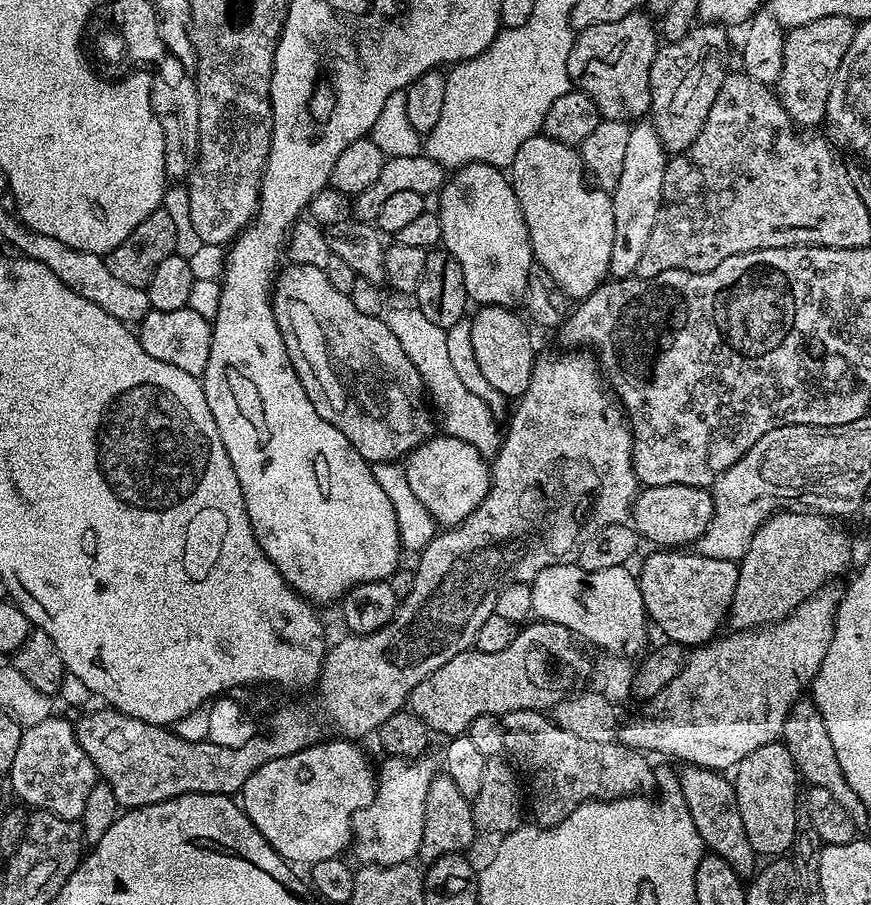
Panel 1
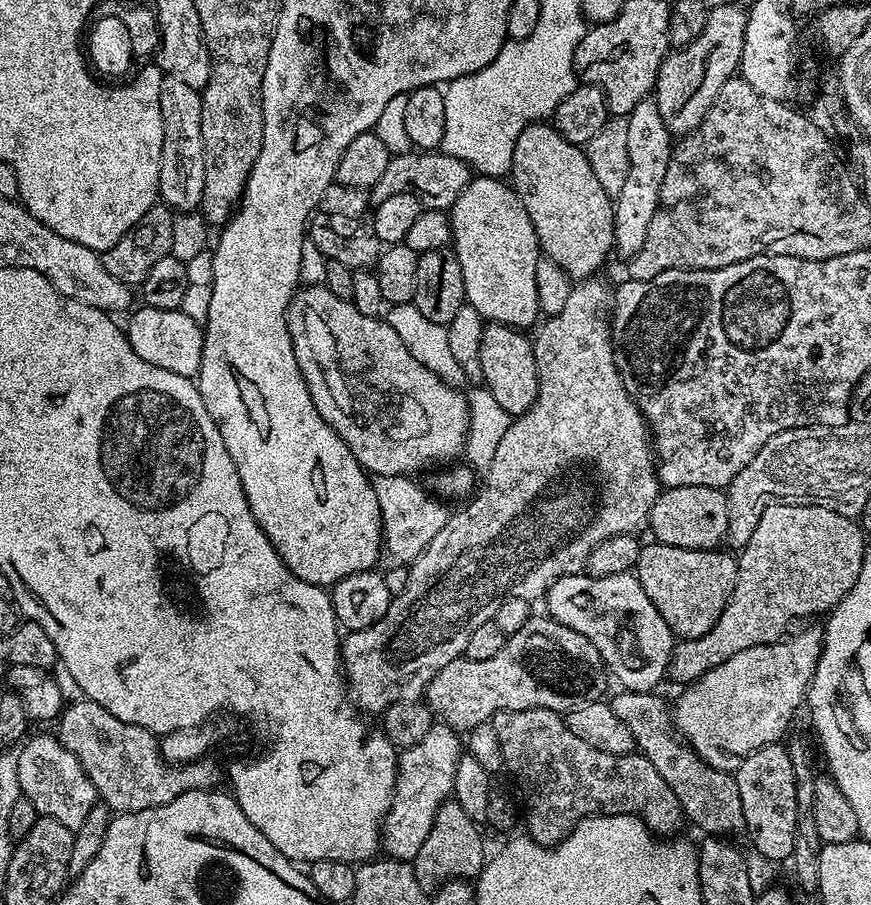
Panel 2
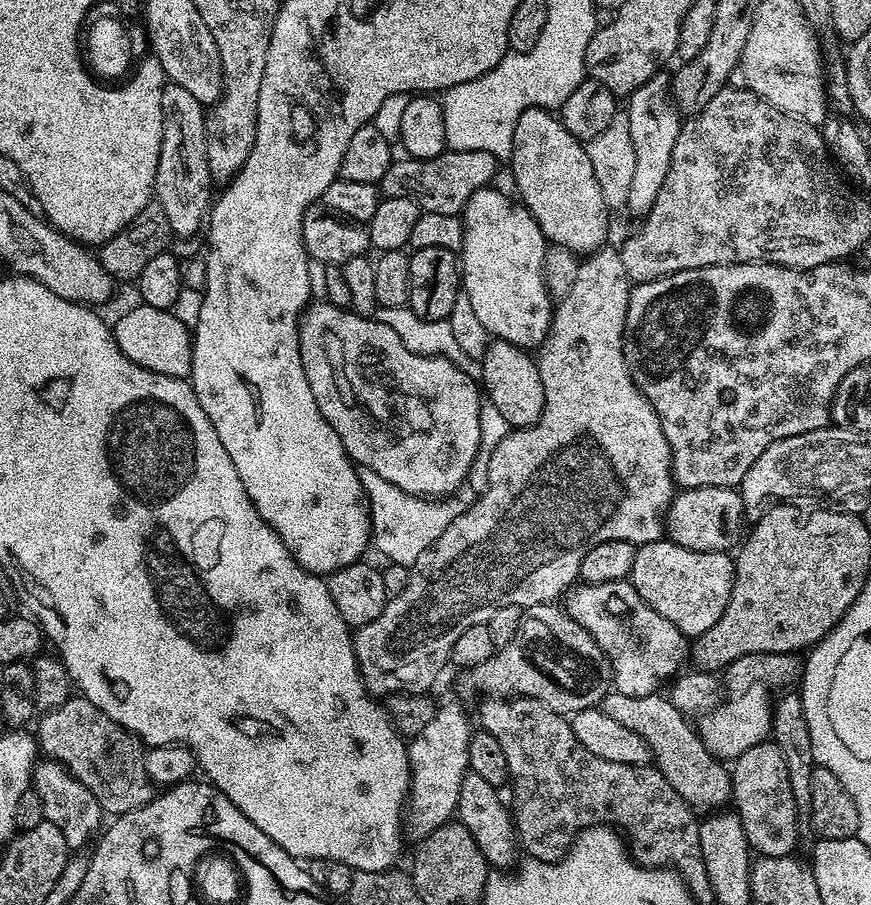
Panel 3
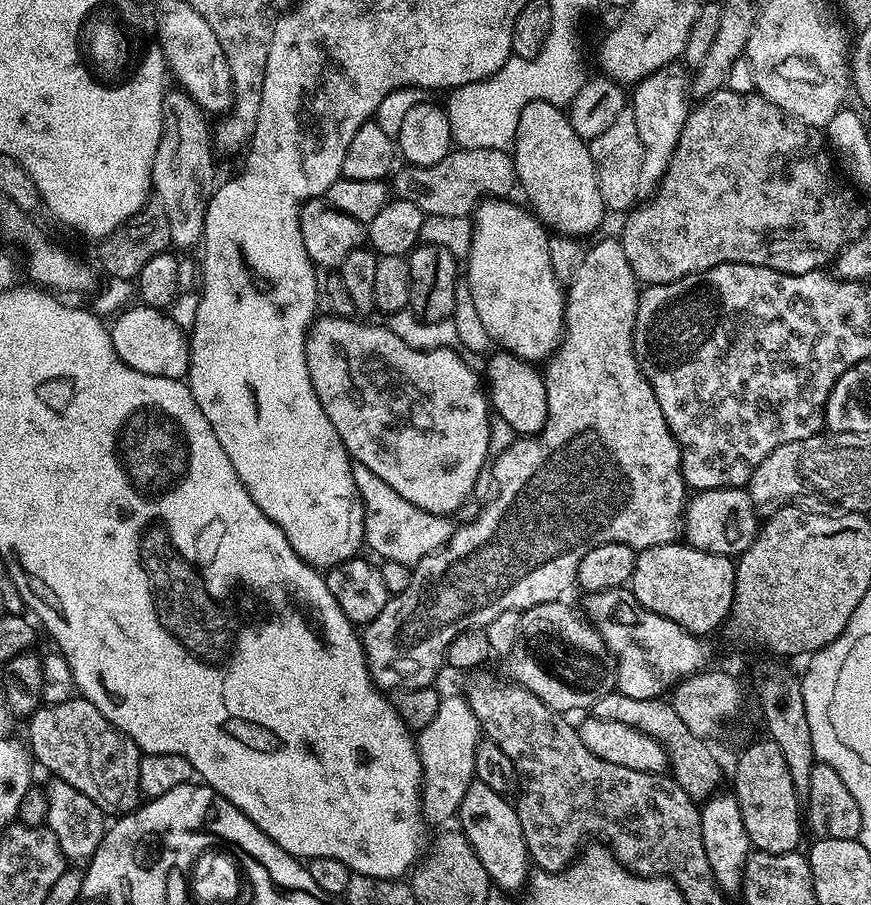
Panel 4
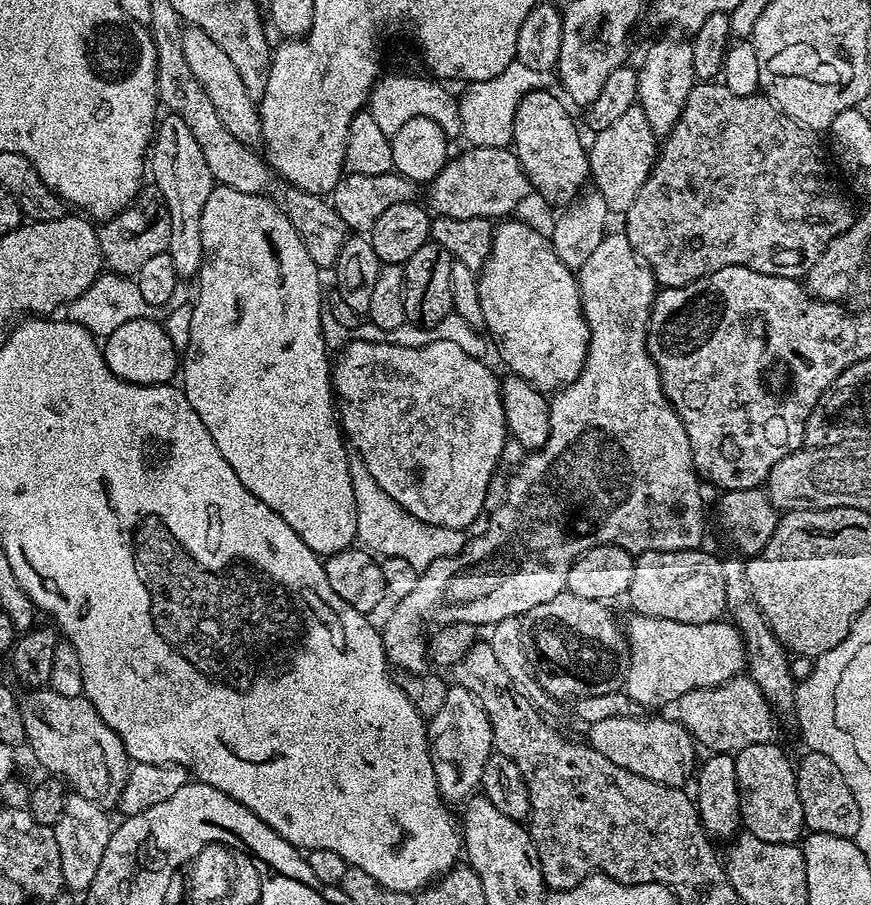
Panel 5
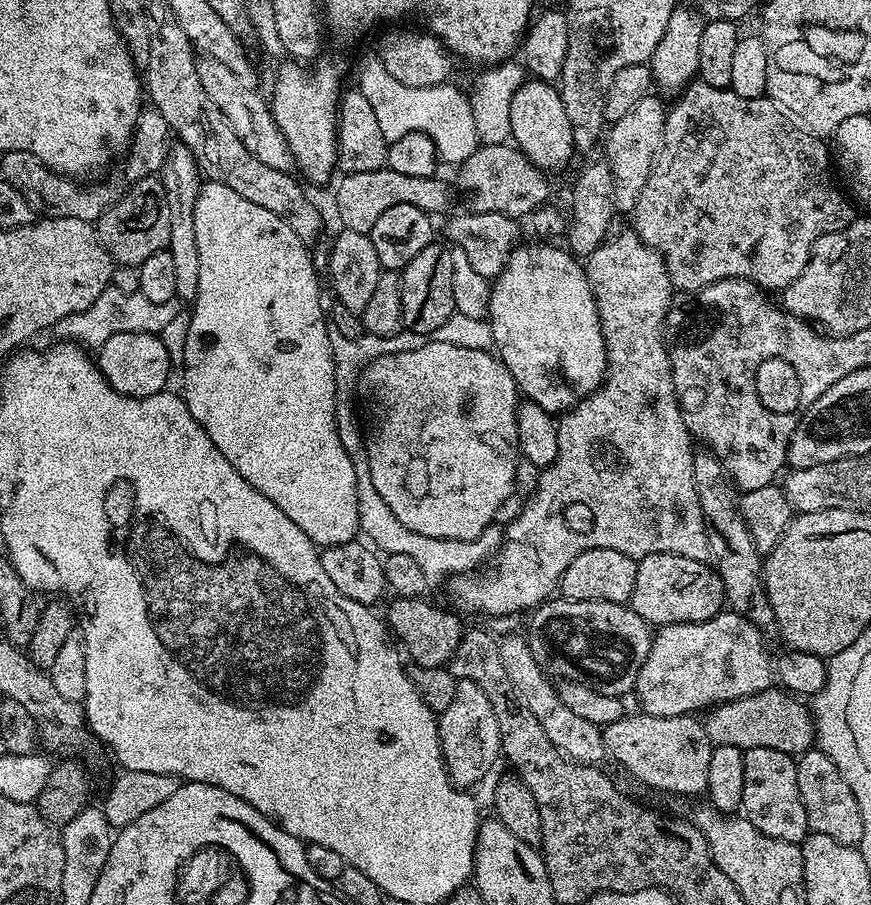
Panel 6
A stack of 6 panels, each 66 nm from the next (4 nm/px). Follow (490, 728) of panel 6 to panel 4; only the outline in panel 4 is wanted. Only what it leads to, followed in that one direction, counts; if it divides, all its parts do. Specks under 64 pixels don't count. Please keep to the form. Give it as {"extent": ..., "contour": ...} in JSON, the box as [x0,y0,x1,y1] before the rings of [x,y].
{"extent":[415,695,482,824],"contour":[[[445,695],[438,706],[438,714],[434,714],[430,726],[419,729],[418,735],[415,737],[416,749],[420,755],[420,765],[424,771],[424,779],[422,781],[422,811],[429,821],[432,820],[436,824],[440,824],[443,820],[448,820],[457,815],[460,811],[460,803],[462,798],[466,798],[466,790],[472,785],[475,772],[475,751],[478,750],[482,741],[482,733],[480,731],[480,723],[474,714],[474,710],[470,710],[467,700],[463,695],[456,696]]]}

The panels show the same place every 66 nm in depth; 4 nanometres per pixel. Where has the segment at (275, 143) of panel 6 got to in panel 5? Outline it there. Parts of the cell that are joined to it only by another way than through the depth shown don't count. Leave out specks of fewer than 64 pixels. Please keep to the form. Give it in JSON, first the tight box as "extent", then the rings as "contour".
{"extent":[182,26,263,146],"contour":[[[188,26],[182,34],[182,51],[186,54],[186,66],[190,66],[194,78],[198,78],[198,86],[206,90],[206,98],[214,102],[214,110],[218,110],[218,118],[222,118],[226,130],[230,130],[238,142],[249,146],[259,145],[263,130],[257,101],[246,94],[246,86],[242,86],[242,74],[238,74],[234,62],[226,58],[226,50],[222,50],[222,46],[218,46],[218,42],[214,42],[206,30]]]}

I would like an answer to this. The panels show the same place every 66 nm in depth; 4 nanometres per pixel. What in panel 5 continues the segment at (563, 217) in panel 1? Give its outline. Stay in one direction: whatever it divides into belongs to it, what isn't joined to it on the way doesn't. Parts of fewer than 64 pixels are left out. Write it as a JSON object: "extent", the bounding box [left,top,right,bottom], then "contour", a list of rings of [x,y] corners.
{"extent":[511,90,590,206],"contour":[[[541,90],[520,99],[512,123],[511,147],[528,175],[531,191],[546,203],[567,206],[585,191],[584,183],[590,180],[586,140],[580,137],[571,114],[554,93]]]}

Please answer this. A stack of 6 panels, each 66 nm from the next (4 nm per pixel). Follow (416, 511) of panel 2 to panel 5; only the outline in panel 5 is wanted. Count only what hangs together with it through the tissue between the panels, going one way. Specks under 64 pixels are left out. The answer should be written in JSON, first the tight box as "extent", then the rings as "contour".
{"extent":[347,449,468,571],"contour":[[[356,449],[347,452],[350,482],[355,504],[355,526],[357,541],[369,552],[379,557],[403,558],[416,571],[423,571],[432,561],[440,557],[453,556],[464,549],[468,541],[465,531],[459,528],[434,526],[414,518],[394,498],[390,497],[366,467],[366,462]]]}

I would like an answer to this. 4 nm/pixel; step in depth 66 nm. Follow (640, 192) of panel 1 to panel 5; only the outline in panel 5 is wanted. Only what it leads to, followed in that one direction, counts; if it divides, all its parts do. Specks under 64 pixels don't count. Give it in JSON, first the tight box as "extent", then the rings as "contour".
{"extent":[636,38,698,138],"contour":[[[676,38],[680,40],[660,40],[657,44],[652,44],[648,48],[648,57],[644,60],[644,65],[639,65],[638,71],[640,73],[640,77],[638,78],[638,94],[636,95],[637,101],[642,110],[646,110],[646,118],[650,118],[650,126],[654,130],[654,134],[658,138],[663,138],[667,136],[668,131],[676,125],[678,122],[678,118],[682,114],[682,110],[684,109],[684,103],[686,102],[686,98],[691,94],[692,87],[698,83],[696,79],[696,75],[694,74],[694,50],[692,49],[691,43],[687,39],[684,38]]]}

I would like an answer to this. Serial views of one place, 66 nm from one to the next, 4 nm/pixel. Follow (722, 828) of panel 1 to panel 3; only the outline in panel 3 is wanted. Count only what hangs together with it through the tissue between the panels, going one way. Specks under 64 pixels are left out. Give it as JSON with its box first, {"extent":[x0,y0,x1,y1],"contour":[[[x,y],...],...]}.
{"extent":[599,690,732,814],"contour":[[[610,690],[600,701],[599,708],[610,718],[622,722],[626,730],[634,730],[652,749],[655,767],[678,790],[678,794],[697,814],[711,814],[723,809],[732,799],[732,773],[725,761],[716,757],[702,742],[699,731],[690,725],[689,717],[683,716],[664,694],[631,696]]]}

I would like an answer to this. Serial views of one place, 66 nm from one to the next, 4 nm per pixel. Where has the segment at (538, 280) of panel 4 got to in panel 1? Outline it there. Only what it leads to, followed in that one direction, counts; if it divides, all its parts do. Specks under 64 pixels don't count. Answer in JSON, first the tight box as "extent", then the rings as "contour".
{"extent":[438,164,534,309],"contour":[[[466,164],[447,177],[444,187],[438,193],[438,199],[442,244],[458,262],[458,266],[462,266],[469,301],[480,306],[493,304],[515,309],[523,301],[528,289],[528,275],[534,261],[530,234],[526,230],[526,218],[522,214],[522,206],[518,206],[511,179],[501,169],[489,164]]]}

